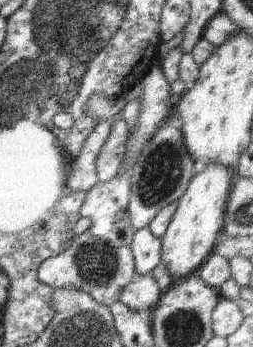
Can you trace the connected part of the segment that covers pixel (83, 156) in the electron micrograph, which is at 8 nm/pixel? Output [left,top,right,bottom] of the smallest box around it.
[66,114,120,192]

